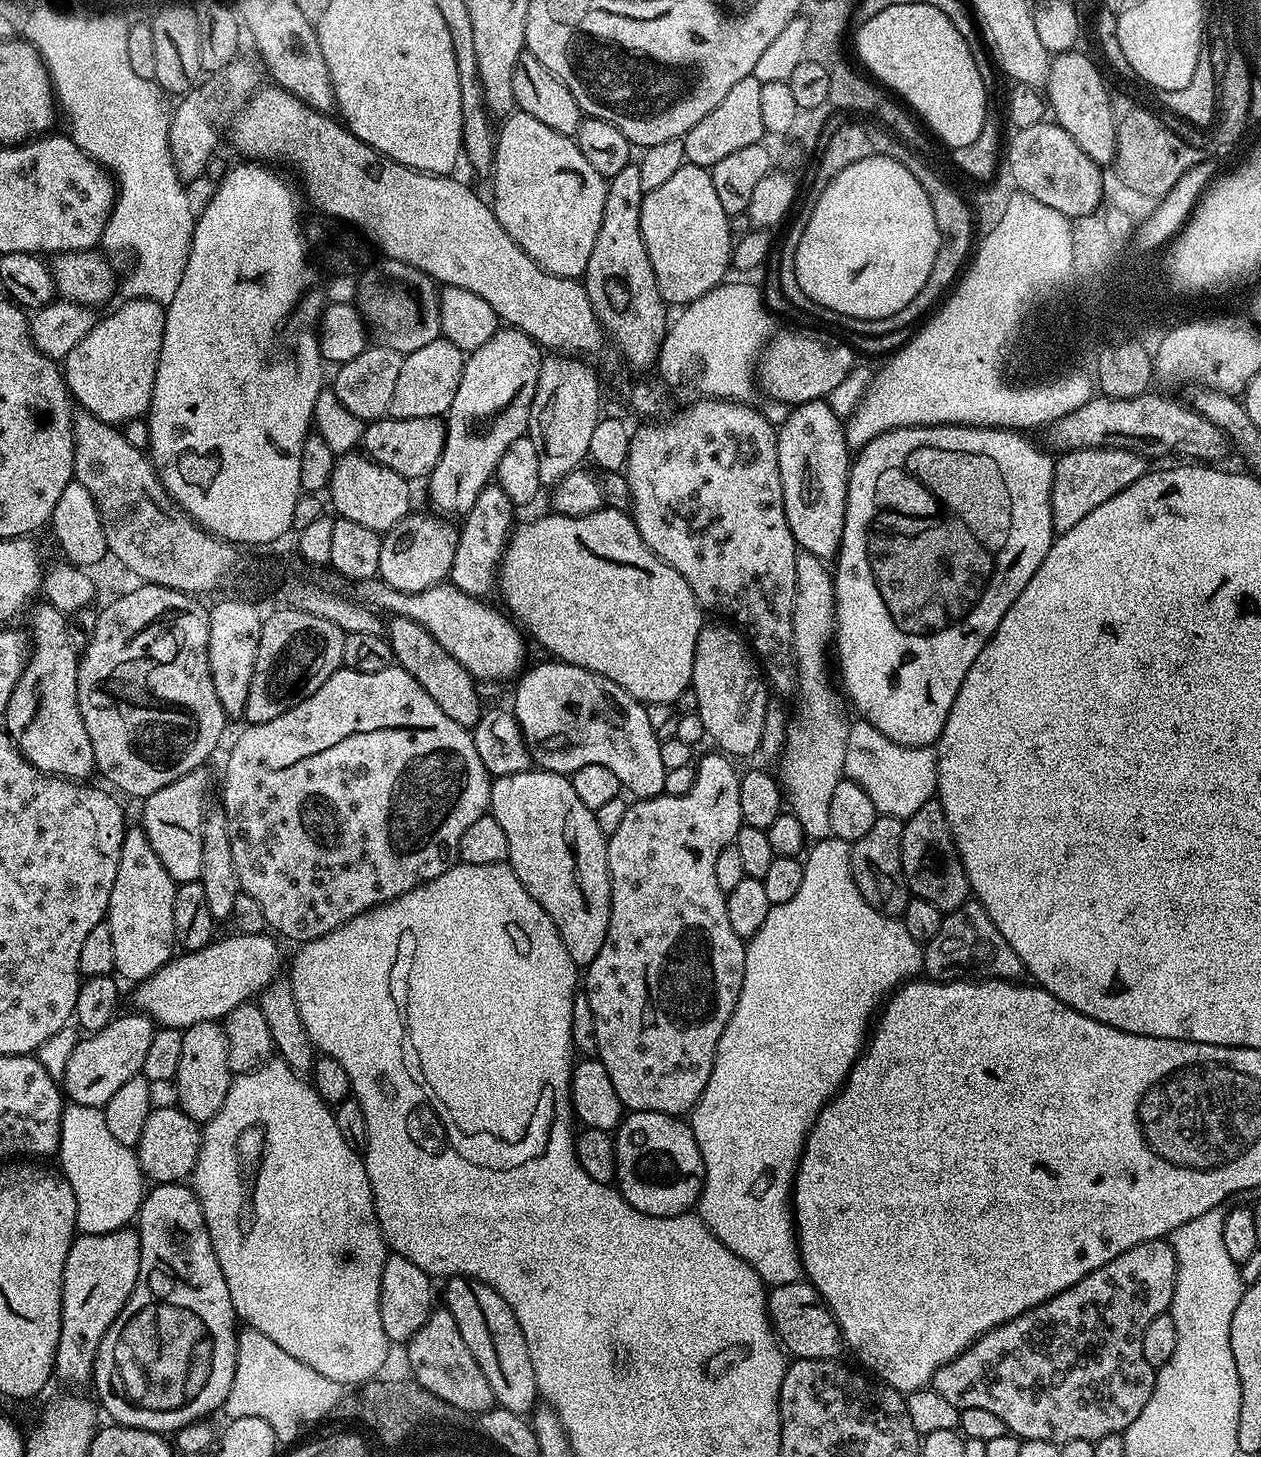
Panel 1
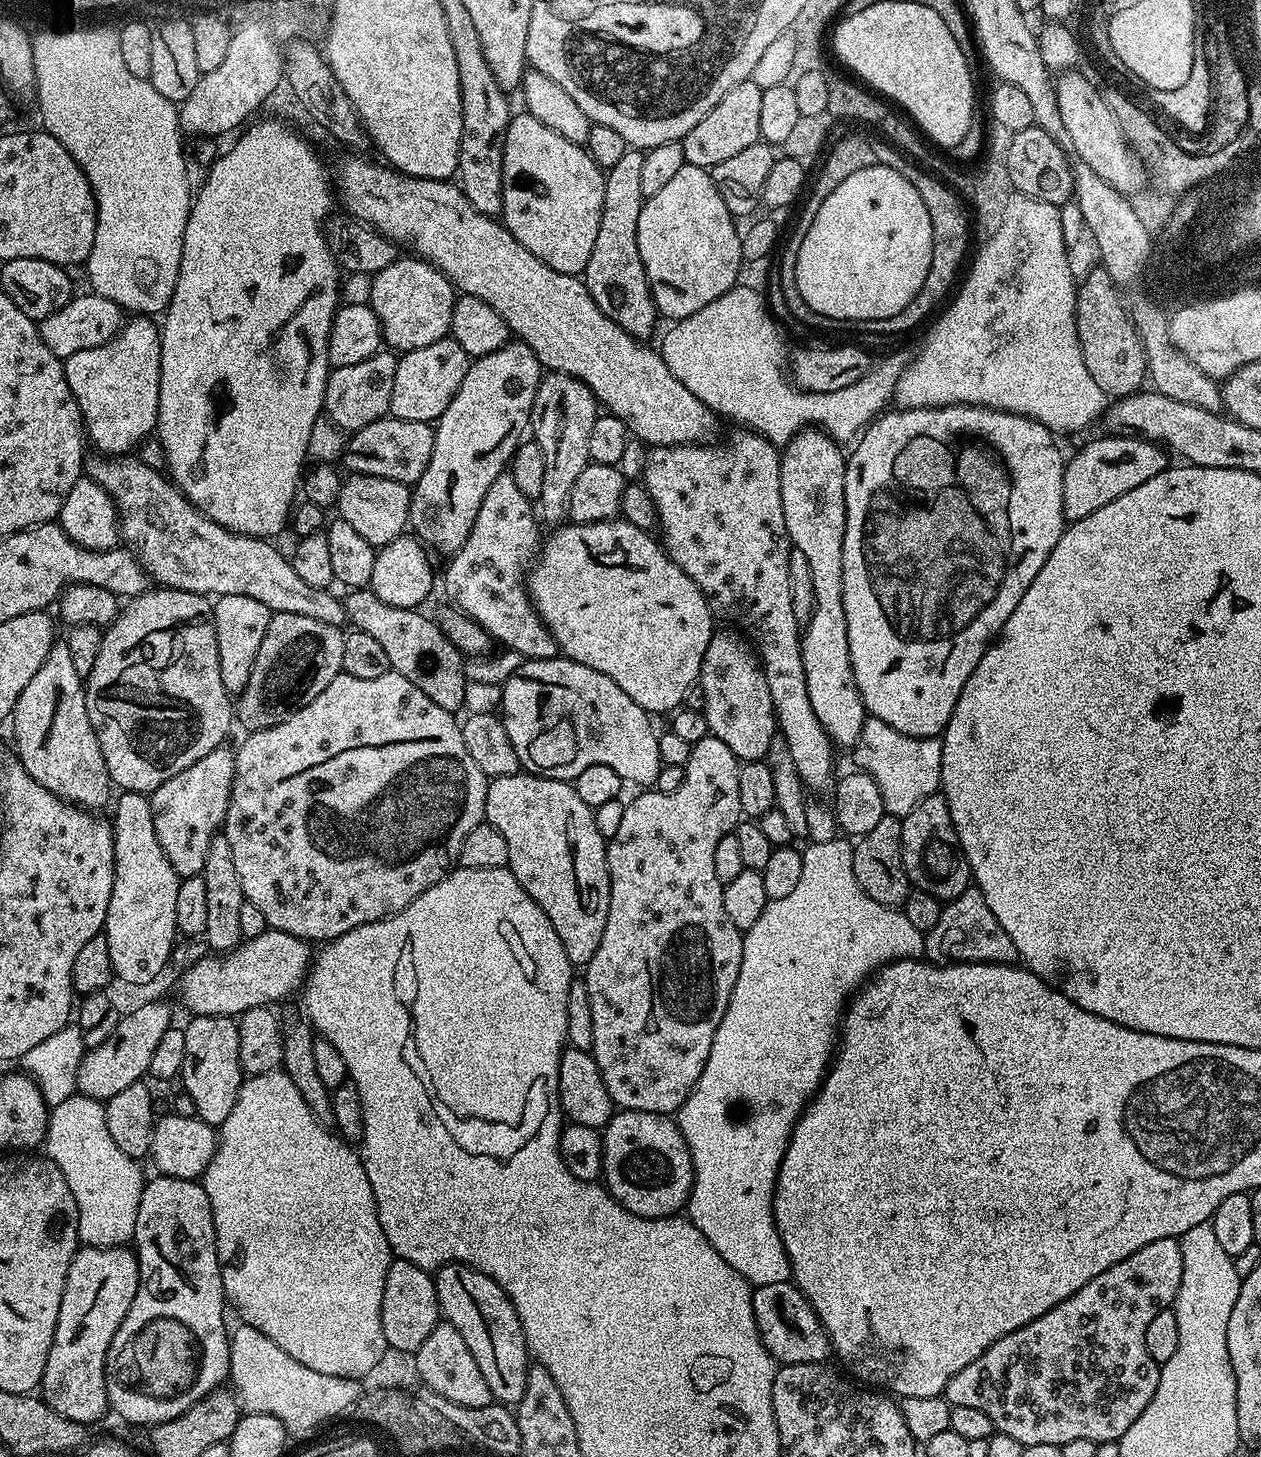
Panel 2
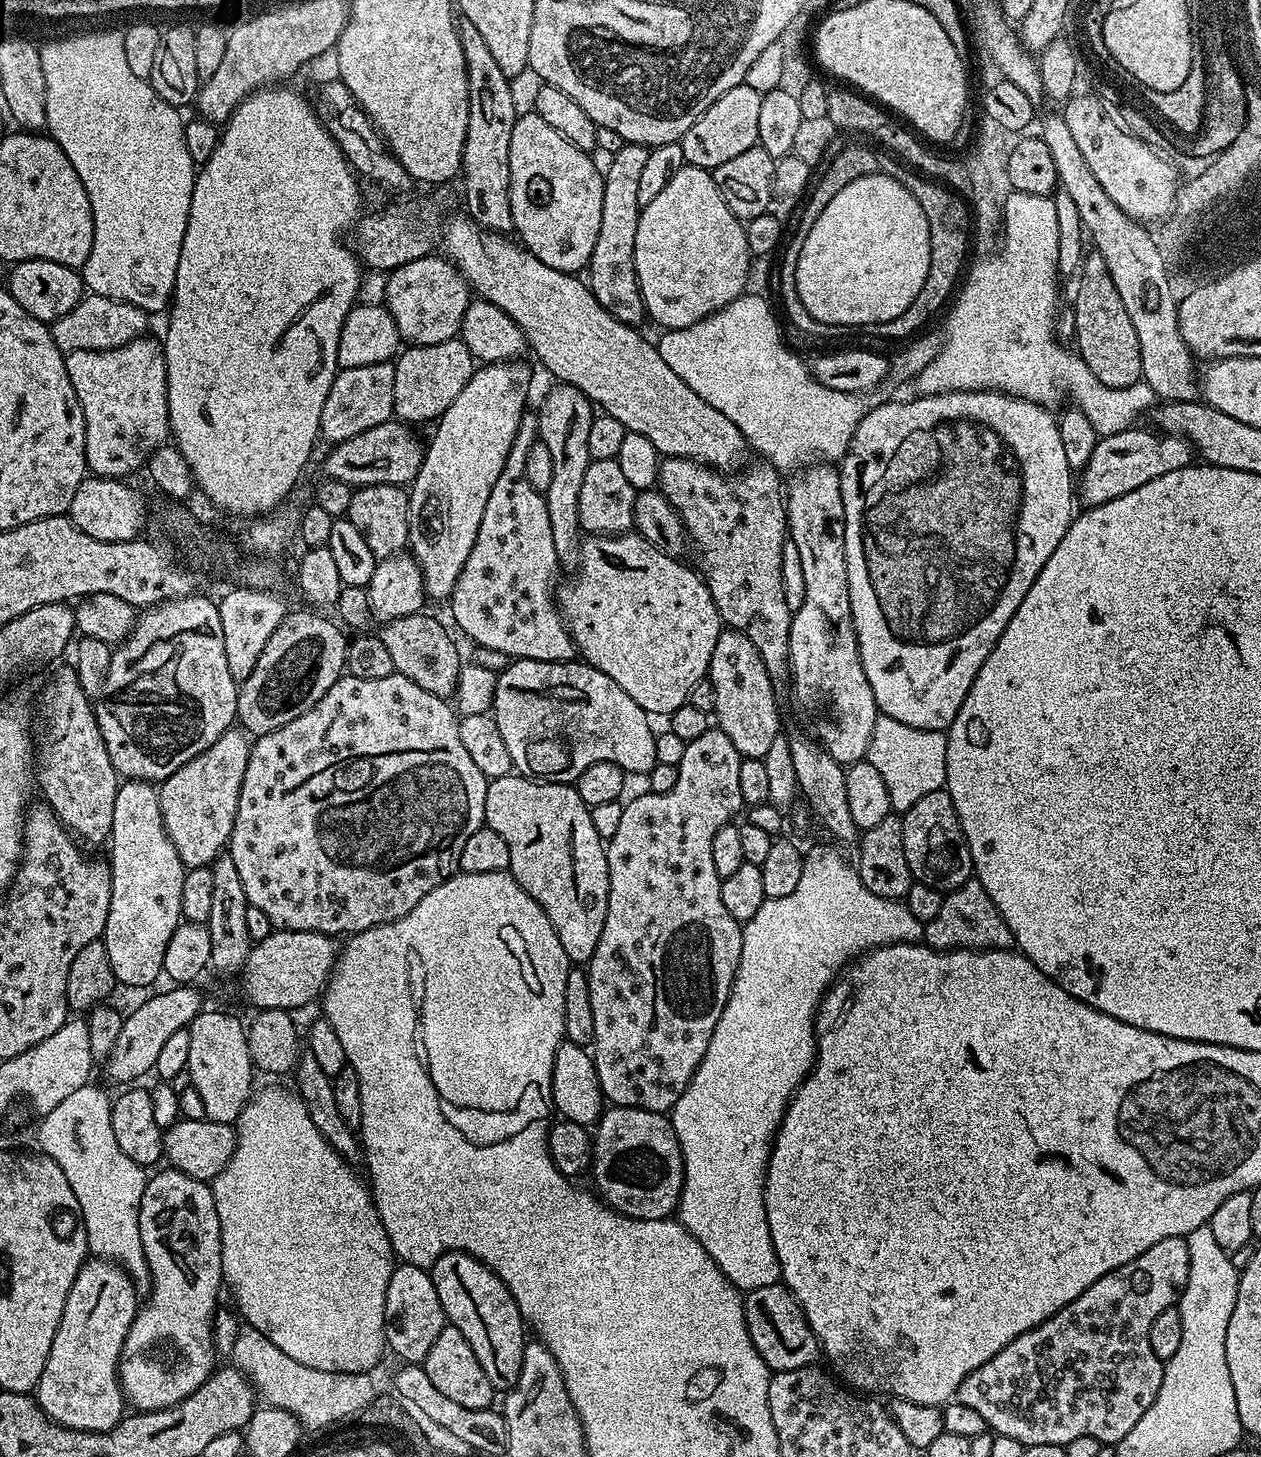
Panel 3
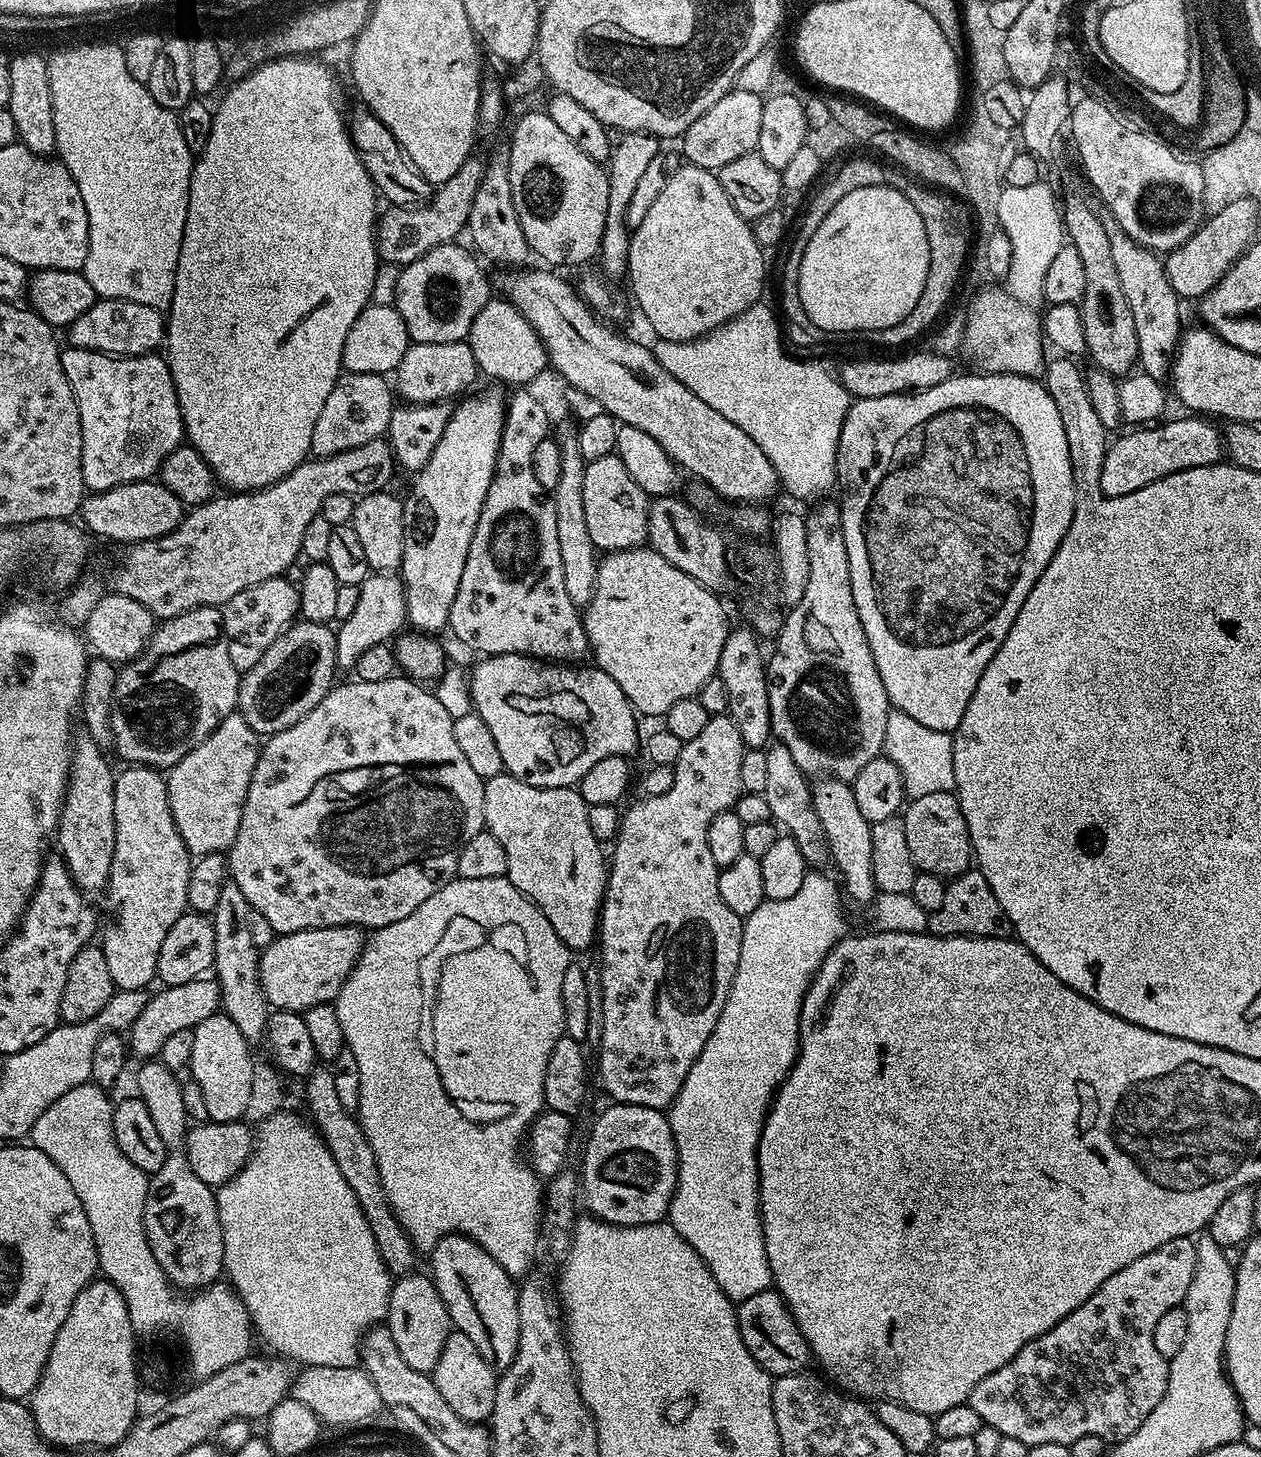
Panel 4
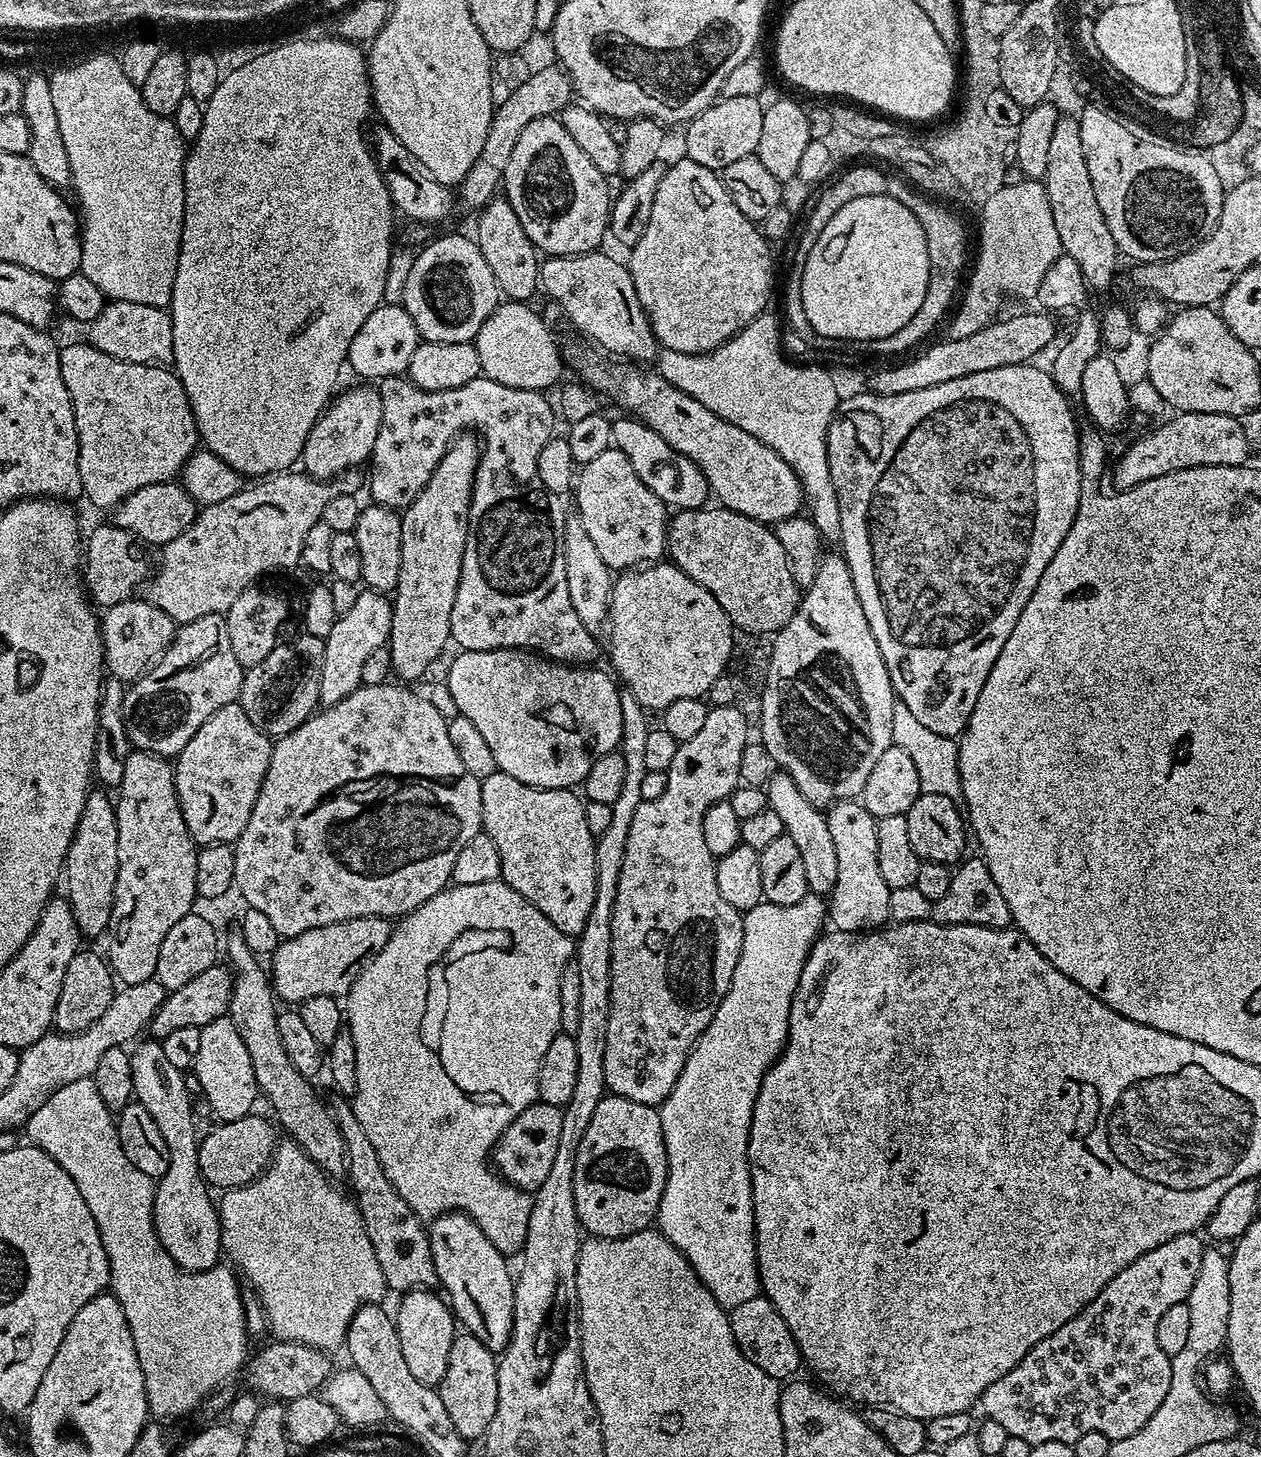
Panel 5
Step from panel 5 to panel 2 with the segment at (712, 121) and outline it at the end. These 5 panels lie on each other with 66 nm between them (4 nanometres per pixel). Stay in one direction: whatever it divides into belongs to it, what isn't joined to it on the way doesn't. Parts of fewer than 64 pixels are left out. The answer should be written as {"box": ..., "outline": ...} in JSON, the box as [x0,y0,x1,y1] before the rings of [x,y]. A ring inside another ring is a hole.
{"box":[682,78,764,170],"outline":[[[751,78],[738,82],[738,86],[726,90],[726,94],[722,94],[722,98],[718,98],[718,102],[710,110],[710,114],[706,114],[706,118],[702,118],[702,122],[698,122],[698,126],[694,126],[694,130],[685,134],[682,141],[684,162],[710,170],[714,166],[718,166],[718,162],[727,162],[740,151],[761,143],[760,107],[763,93],[764,89],[757,86]]]}

